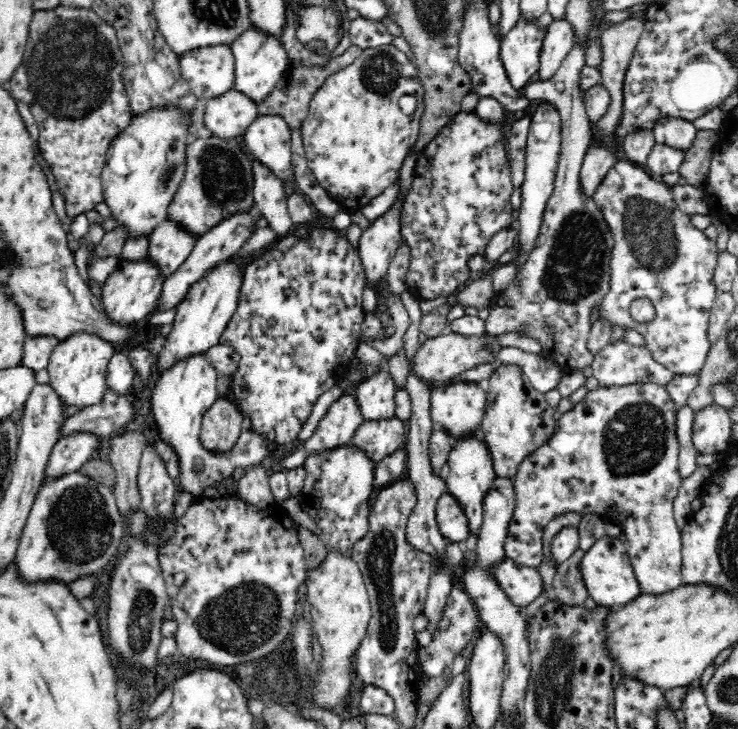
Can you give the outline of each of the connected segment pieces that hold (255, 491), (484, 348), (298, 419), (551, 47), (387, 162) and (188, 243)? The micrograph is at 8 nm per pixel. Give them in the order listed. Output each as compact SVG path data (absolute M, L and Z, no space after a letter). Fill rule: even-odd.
M260 464L245 468L245 471L246 476L238 480L236 496L255 507L268 508L275 502L269 482L270 472Z
M446 333L436 338L423 338L418 350L414 350L412 360L409 360L409 371L412 371L418 379L426 381L430 385L442 385L450 380L455 380L461 372L470 370L478 364L493 362L494 356L501 349L497 335L463 335L458 333Z
M314 228L308 242L298 240L294 234L284 237L256 262L246 266L237 309L218 345L228 345L240 355L227 394L234 407L250 419L250 431L260 433L270 448L296 439L318 397L350 370L356 358L356 348L364 340L361 327L366 315L362 309L364 282L365 267L356 246L346 238L332 236L332 230L328 228Z
M567 21L552 22L548 27L540 53L536 80L549 80L560 68L574 46L574 29Z
M393 44L363 50L350 66L332 74L320 90L314 93L309 113L300 128L307 165L330 198L336 200L349 215L361 211L373 198L399 180L406 152L416 144L419 137L424 112L422 94L424 88L417 68ZM404 94L414 95L416 100L416 110L410 115L402 113L398 105L400 96Z
M168 219L156 227L148 238L146 259L158 267L164 278L180 268L194 250L197 241L194 236Z

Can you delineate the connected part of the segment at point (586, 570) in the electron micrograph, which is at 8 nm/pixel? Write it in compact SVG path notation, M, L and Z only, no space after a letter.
M606 535L596 540L593 546L585 552L579 570L582 573L588 596L592 597L598 607L628 604L641 595L641 587L638 586L638 579L628 557L626 544L616 537Z

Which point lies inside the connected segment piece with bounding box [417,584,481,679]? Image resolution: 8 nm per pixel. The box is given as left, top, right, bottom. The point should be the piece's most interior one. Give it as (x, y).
(459, 620)

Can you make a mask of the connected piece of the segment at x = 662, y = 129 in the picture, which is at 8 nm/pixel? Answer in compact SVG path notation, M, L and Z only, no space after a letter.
M668 117L658 121L652 131L656 143L684 151L685 154L699 130L693 122Z

